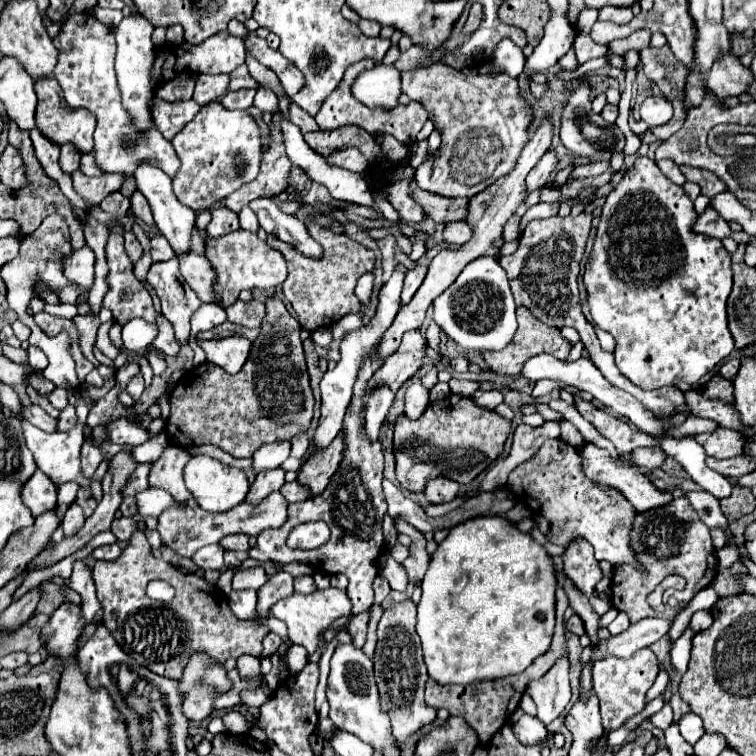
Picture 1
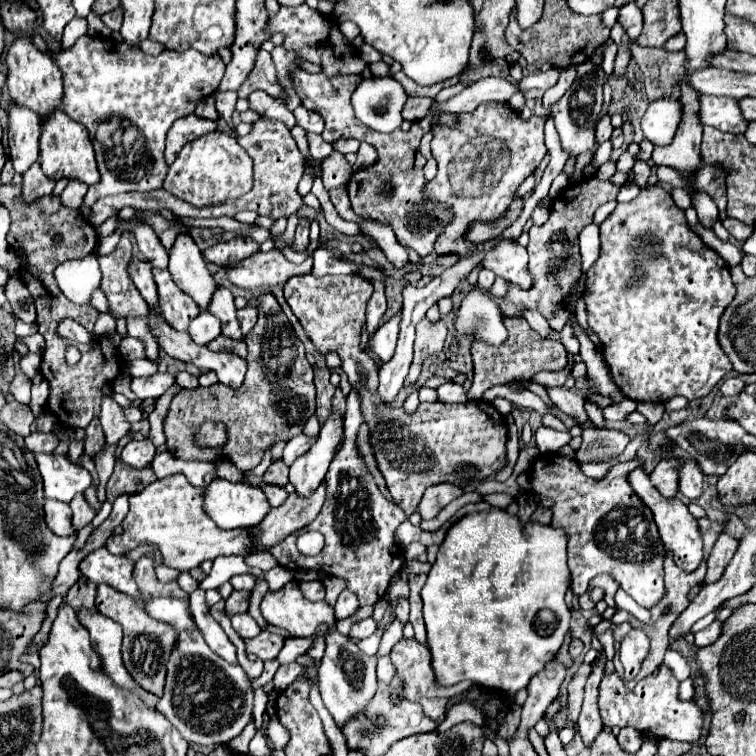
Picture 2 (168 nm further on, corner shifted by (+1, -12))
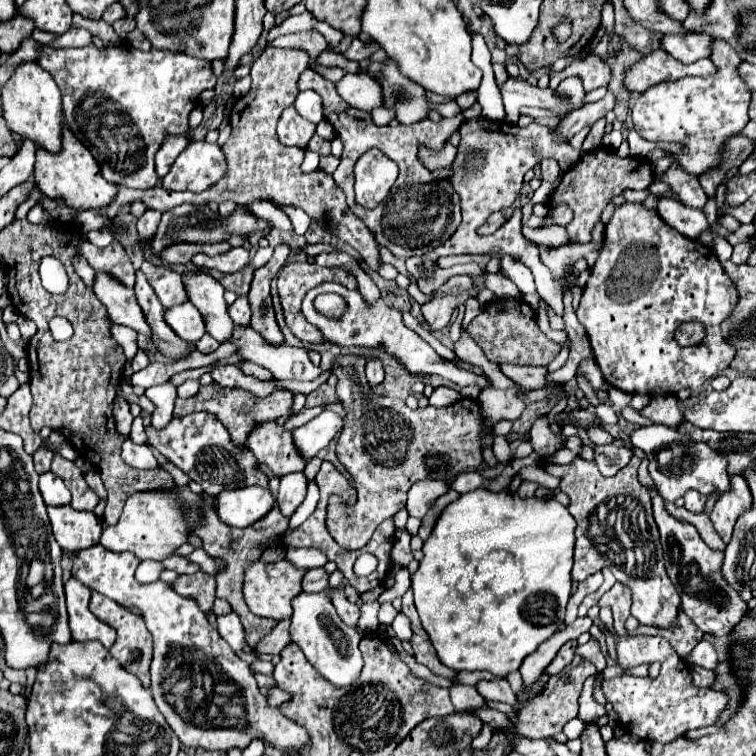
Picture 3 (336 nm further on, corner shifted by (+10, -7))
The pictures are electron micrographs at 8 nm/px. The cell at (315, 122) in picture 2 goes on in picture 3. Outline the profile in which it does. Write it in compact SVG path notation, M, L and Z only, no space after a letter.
M300 91L293 103L293 107L300 117L310 119L312 123L320 123L324 118L322 99L315 91Z

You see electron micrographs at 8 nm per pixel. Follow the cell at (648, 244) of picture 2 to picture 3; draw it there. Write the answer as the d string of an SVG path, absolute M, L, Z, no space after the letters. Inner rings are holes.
M622 203L606 223L604 243L594 267L590 267L590 277L576 315L588 333L594 359L608 385L630 395L674 395L682 389L700 391L708 379L720 375L720 371L730 365L736 351L724 343L720 323L730 315L736 297L734 285L722 271L714 249L678 233L656 209L646 209L642 203ZM688 321L702 323L706 327L706 337L698 345L680 347L674 341L674 333Z

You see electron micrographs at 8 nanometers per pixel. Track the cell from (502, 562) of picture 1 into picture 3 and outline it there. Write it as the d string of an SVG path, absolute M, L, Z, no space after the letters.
M476 489L466 495L460 495L458 501L450 503L442 515L438 517L432 535L424 541L424 559L420 561L418 571L412 575L412 589L414 589L414 605L418 609L422 627L426 629L438 659L454 669L454 671L490 671L492 675L504 679L508 673L518 671L522 661L538 649L540 643L544 643L548 637L552 637L562 625L564 625L564 613L566 613L566 603L570 599L570 589L572 589L572 579L570 579L570 569L572 569L572 553L574 553L574 517L568 513L564 505L558 501L542 501L542 499L520 499L518 495L510 495L506 489L500 493L492 493L488 489Z

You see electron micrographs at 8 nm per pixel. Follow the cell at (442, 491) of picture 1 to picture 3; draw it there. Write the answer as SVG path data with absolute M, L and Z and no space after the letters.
M424 479L416 481L408 491L406 509L412 517L424 517L428 509L434 505L438 497L442 497L446 491L450 491L450 485L442 479Z

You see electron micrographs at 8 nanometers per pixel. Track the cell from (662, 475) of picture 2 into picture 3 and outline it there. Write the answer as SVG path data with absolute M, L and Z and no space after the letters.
M648 425L638 427L630 441L634 447L642 449L650 461L650 477L662 495L664 501L676 501L684 495L686 489L698 489L702 495L726 491L730 475L726 473L726 461L720 455L714 455L710 447L704 443L694 443L692 439L686 439L686 435L678 435L676 429L666 425Z

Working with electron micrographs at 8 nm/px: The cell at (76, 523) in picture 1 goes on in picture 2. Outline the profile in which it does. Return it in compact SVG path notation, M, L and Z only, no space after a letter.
M79 494L79 496L75 496L75 500L71 500L71 510L73 510L73 526L77 528L77 530L81 530L83 526L87 526L91 520L93 520L93 516L97 514L91 506L89 506L89 502L85 500L85 494Z

